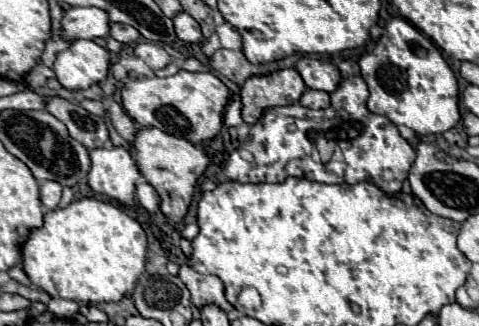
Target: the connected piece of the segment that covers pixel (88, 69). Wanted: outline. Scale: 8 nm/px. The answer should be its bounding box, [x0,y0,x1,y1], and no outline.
[53,40,109,90]

